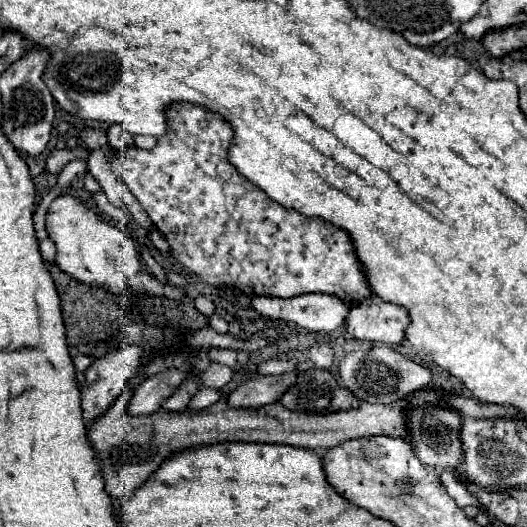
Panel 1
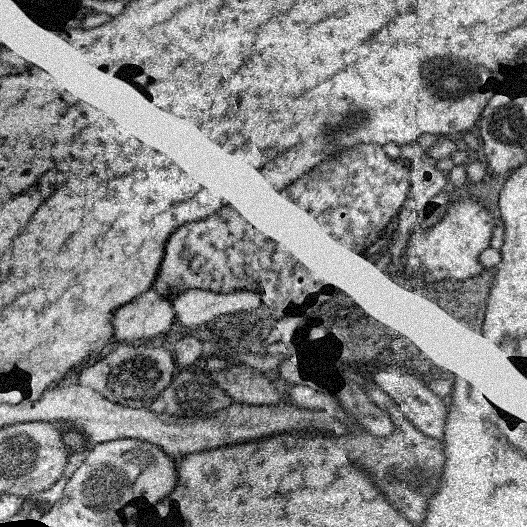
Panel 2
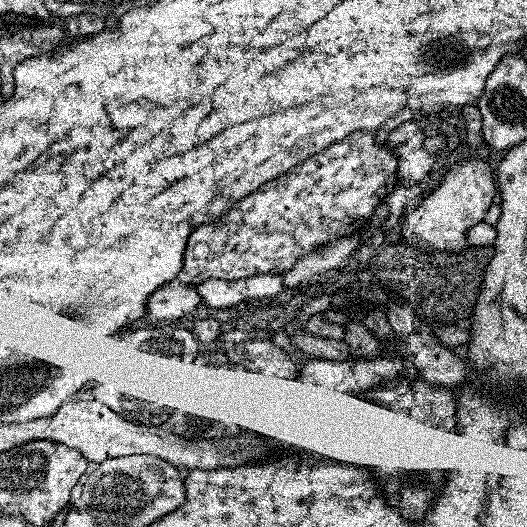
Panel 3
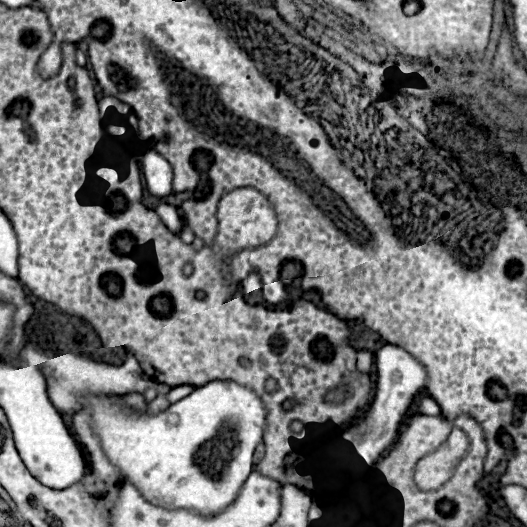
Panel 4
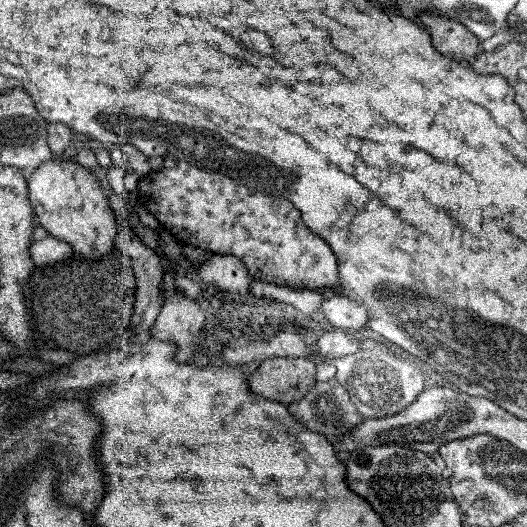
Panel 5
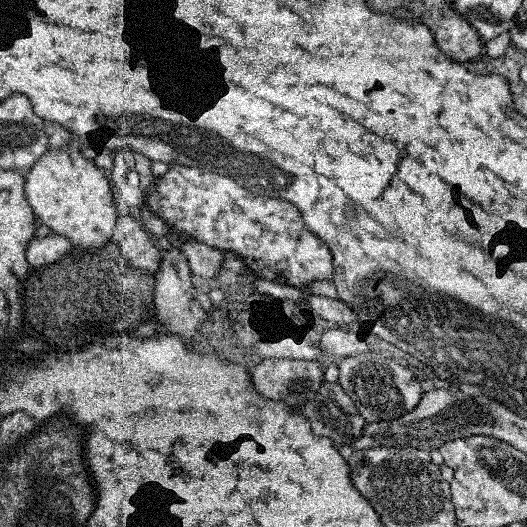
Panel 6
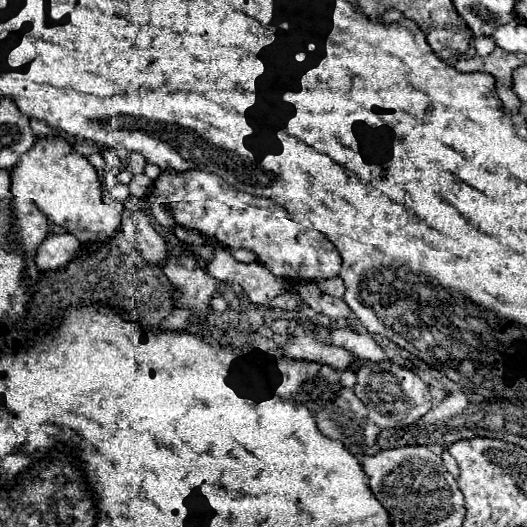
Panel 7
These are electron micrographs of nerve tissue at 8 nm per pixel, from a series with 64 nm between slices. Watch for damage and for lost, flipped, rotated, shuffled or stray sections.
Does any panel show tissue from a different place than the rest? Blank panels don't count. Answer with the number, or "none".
4

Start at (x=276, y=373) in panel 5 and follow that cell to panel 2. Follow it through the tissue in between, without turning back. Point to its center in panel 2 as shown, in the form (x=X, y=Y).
(x=245, y=385)

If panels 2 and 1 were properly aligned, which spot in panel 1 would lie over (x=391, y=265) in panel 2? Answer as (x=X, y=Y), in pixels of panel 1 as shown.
(x=151, y=263)

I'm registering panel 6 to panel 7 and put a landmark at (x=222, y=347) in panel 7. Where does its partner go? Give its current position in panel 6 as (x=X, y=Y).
(x=211, y=345)

